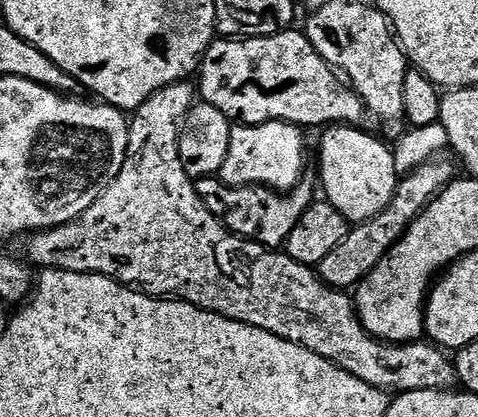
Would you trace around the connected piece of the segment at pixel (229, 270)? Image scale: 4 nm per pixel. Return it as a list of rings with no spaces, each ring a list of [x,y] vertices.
[[[182,80],[178,81],[175,85],[165,87],[161,91],[157,91],[153,94],[140,109],[134,110],[133,116],[129,121],[127,158],[121,167],[121,171],[117,175],[117,179],[113,179],[113,183],[109,183],[109,187],[105,187],[105,191],[101,196],[99,196],[85,212],[81,215],[77,215],[77,219],[73,219],[64,225],[53,227],[52,229],[45,229],[30,234],[30,236],[26,238],[28,257],[26,257],[26,260],[30,262],[32,266],[39,265],[38,268],[40,270],[60,269],[61,271],[73,271],[74,273],[96,273],[97,275],[105,275],[109,279],[120,281],[123,285],[130,285],[144,293],[149,293],[152,297],[188,301],[191,305],[195,305],[199,309],[204,309],[210,313],[216,313],[217,315],[228,317],[229,319],[240,321],[241,323],[249,323],[253,327],[261,327],[261,331],[269,331],[281,339],[289,339],[289,343],[297,343],[301,347],[305,347],[309,351],[321,355],[325,360],[339,365],[345,371],[349,371],[349,375],[361,379],[361,383],[369,383],[373,387],[388,390],[395,395],[408,393],[409,391],[425,391],[426,389],[454,390],[457,385],[455,366],[452,358],[448,356],[444,350],[423,339],[405,345],[393,345],[390,341],[377,340],[372,333],[365,331],[365,327],[359,322],[359,315],[355,311],[354,300],[352,300],[344,290],[335,289],[332,285],[326,285],[319,279],[318,272],[316,272],[312,266],[297,263],[285,251],[266,249],[264,245],[259,245],[255,241],[249,241],[245,237],[238,237],[236,233],[230,233],[229,230],[224,227],[223,222],[218,221],[215,216],[211,214],[209,207],[205,207],[205,203],[201,203],[201,199],[195,190],[195,181],[189,175],[185,175],[185,167],[181,167],[181,155],[179,154],[179,130],[185,119],[185,115],[197,101],[196,86],[194,84],[187,84],[191,83]]]

